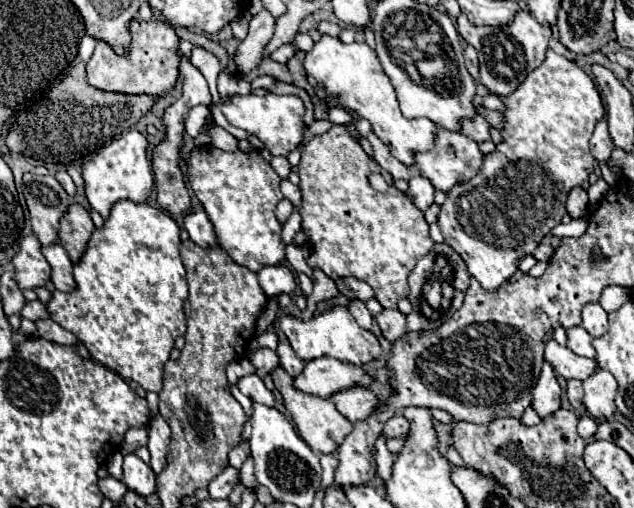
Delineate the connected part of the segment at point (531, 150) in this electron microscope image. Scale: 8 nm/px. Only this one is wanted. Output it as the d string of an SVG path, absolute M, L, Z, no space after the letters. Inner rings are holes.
M547 50L543 64L527 74L527 78L507 96L499 96L505 106L503 112L503 142L495 152L483 156L481 170L469 180L455 184L447 192L447 200L441 206L437 224L445 242L463 258L469 274L479 280L485 290L495 290L517 272L517 262L537 248L557 224L561 224L571 188L581 186L593 172L595 158L589 152L589 140L595 124L605 116L601 96L593 80L575 66L573 60Z

